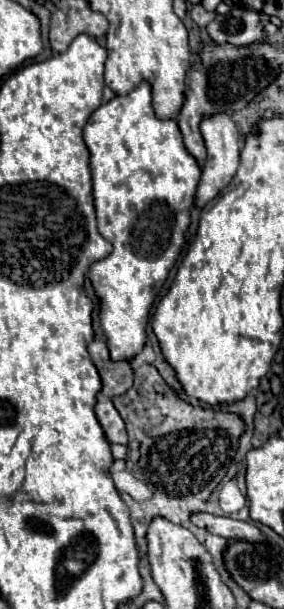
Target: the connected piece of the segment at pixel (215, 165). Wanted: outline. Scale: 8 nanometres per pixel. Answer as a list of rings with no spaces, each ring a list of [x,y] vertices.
[[[215,113],[209,115],[201,121],[201,133],[205,139],[205,147],[207,147],[207,159],[205,159],[205,167],[203,167],[203,175],[197,187],[197,205],[205,207],[223,187],[229,185],[229,181],[235,177],[237,169],[239,169],[239,131],[235,121],[227,115],[227,113]]]

